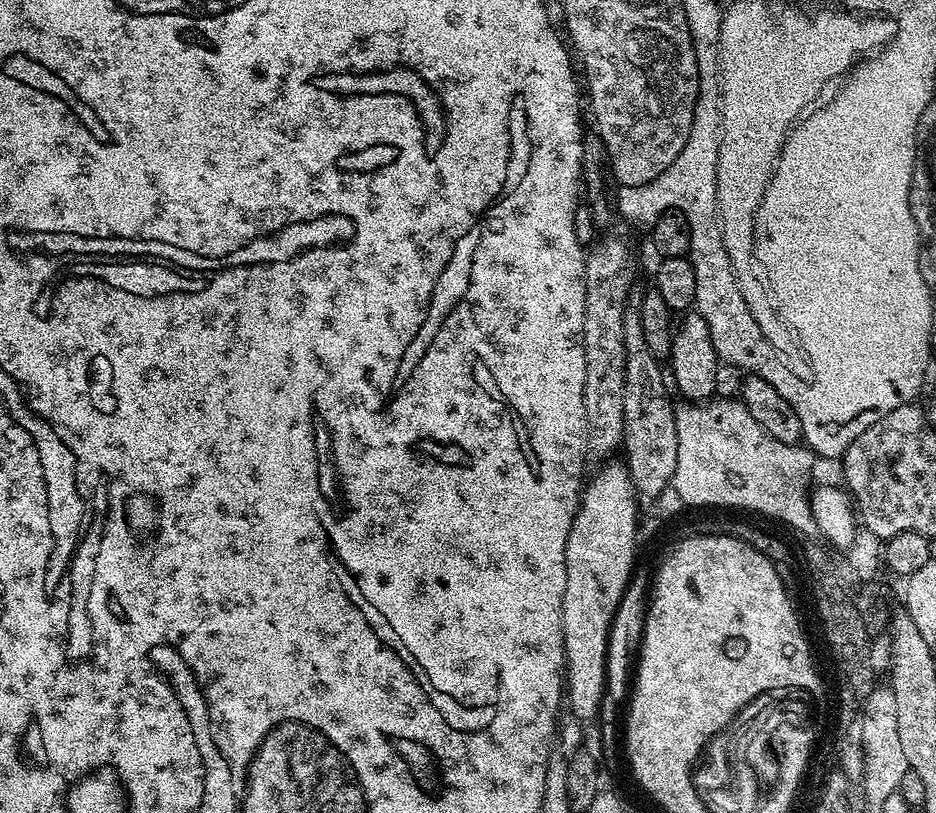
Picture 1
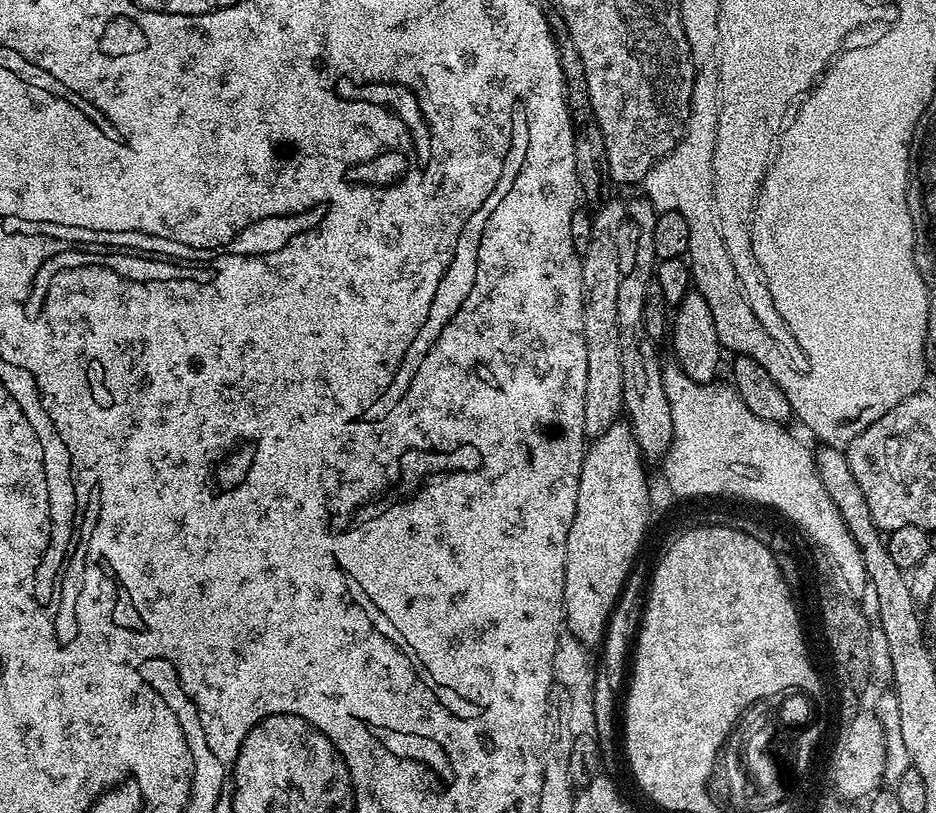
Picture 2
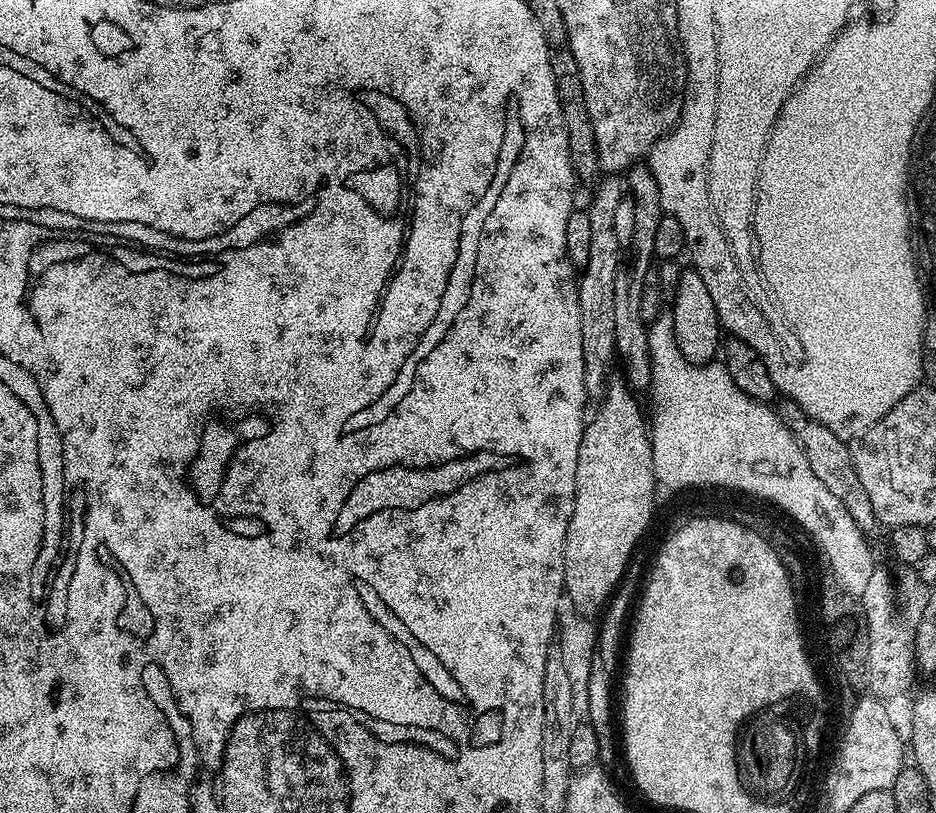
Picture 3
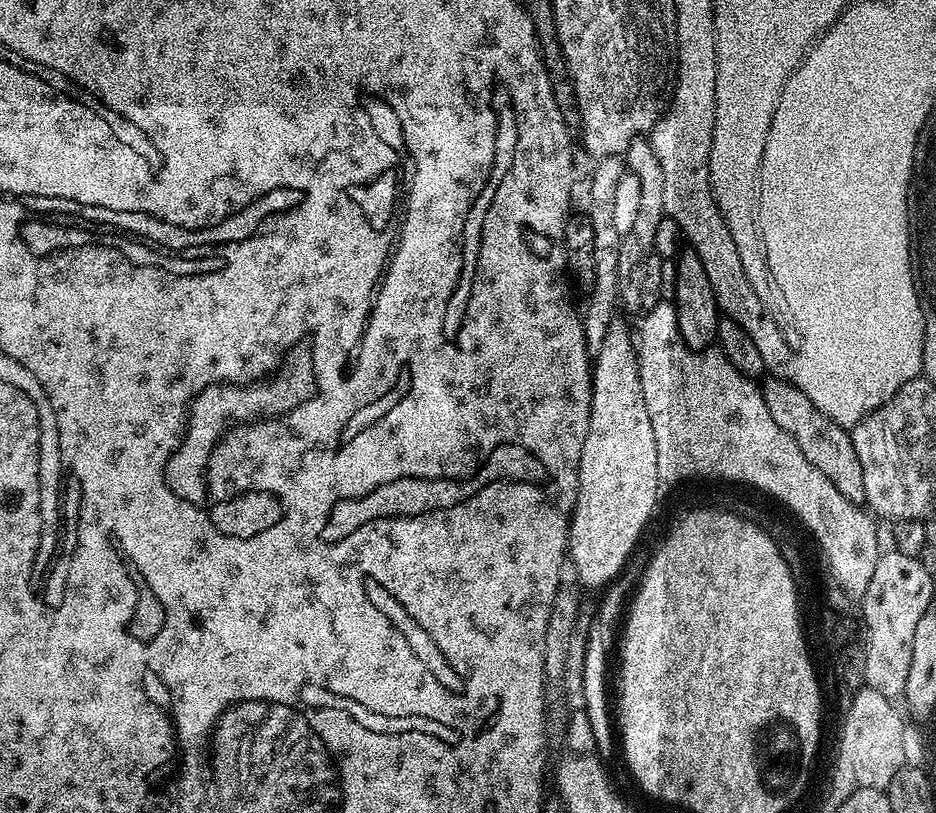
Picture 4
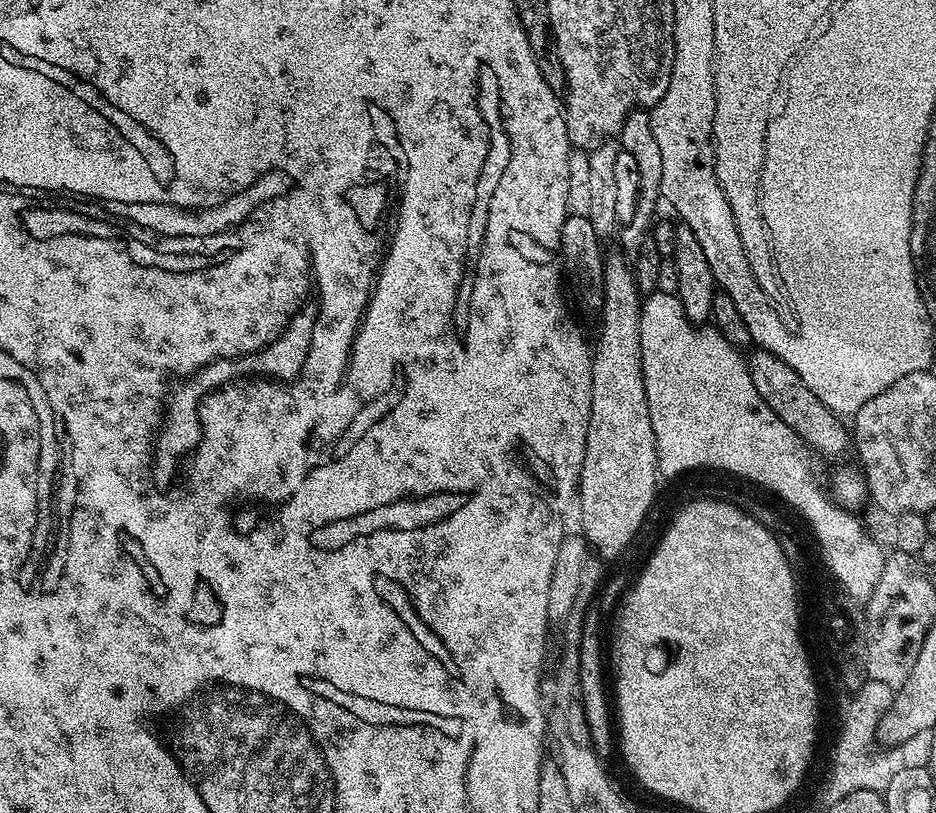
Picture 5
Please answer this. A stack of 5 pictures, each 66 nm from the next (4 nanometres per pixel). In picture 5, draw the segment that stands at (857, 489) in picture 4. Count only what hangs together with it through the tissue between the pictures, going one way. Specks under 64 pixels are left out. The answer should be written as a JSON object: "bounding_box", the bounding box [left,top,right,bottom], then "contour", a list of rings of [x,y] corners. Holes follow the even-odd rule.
{"bounding_box":[747,350,850,457],"contour":[[[756,350],[753,353],[753,356],[747,357],[748,373],[750,378],[754,378],[758,394],[762,394],[762,402],[766,402],[766,406],[770,406],[770,410],[774,410],[774,414],[778,414],[778,418],[790,426],[790,430],[802,434],[810,446],[815,446],[820,457],[840,456],[847,448],[849,451],[850,432],[845,421],[831,412],[818,398],[818,394],[814,394],[814,390],[802,382],[795,367],[791,363],[788,365],[783,355],[775,356],[767,350]]]}

